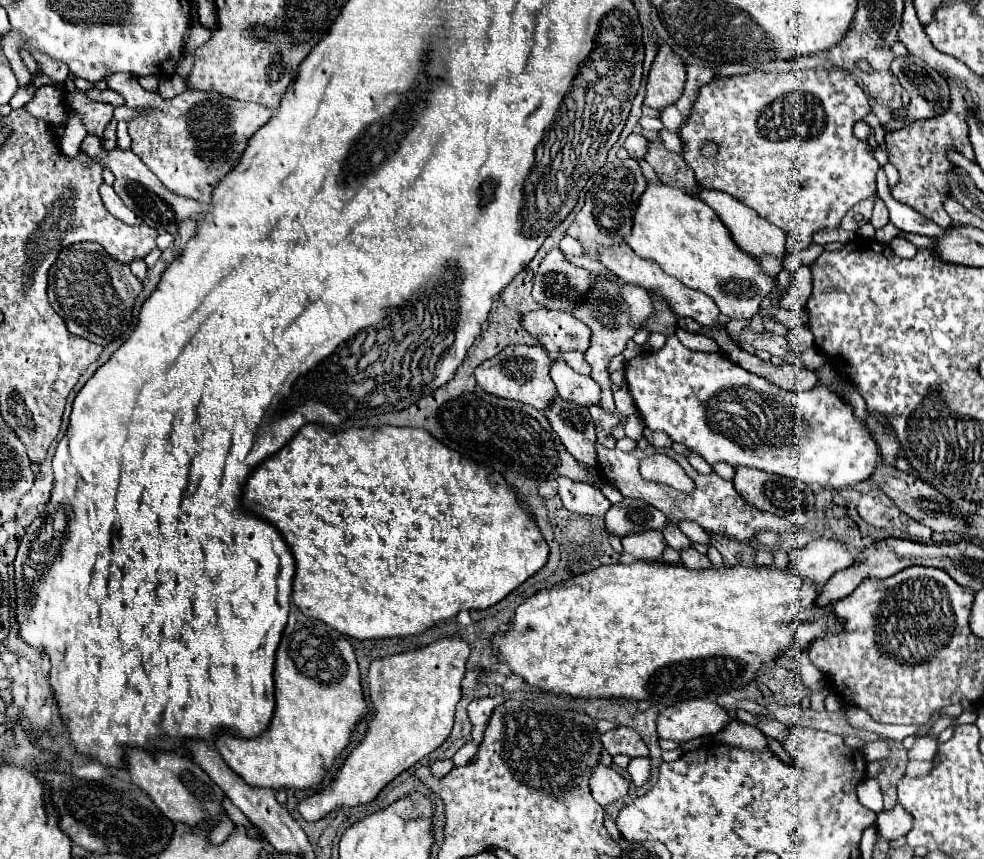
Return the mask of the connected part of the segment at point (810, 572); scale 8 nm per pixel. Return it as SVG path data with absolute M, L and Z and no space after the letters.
M815 539L807 545L801 545L789 553L791 563L797 565L797 571L803 579L823 587L837 571L855 563L857 551L851 553L843 543L833 539Z

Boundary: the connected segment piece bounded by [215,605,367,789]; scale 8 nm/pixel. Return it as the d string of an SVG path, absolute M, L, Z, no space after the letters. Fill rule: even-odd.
M291 605L289 621L275 659L275 711L269 727L253 739L219 731L215 749L225 763L253 787L309 789L323 781L327 769L351 739L351 729L367 713L353 647L333 627L305 617Z

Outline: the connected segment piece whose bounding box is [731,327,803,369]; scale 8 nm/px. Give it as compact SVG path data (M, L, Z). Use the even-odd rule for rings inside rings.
M745 327L741 329L741 333L737 337L731 337L733 343L737 345L743 345L743 343L749 343L753 345L755 349L761 349L761 351L769 351L771 355L779 355L779 357L785 357L791 361L793 367L801 369L803 367L803 355L791 355L789 351L789 343L785 337L781 335L775 335L775 333L769 333L769 331L753 331L751 327Z

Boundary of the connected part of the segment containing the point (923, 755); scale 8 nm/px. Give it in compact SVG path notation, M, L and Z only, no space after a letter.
M917 735L913 747L909 749L909 759L933 759L937 753L935 735Z

